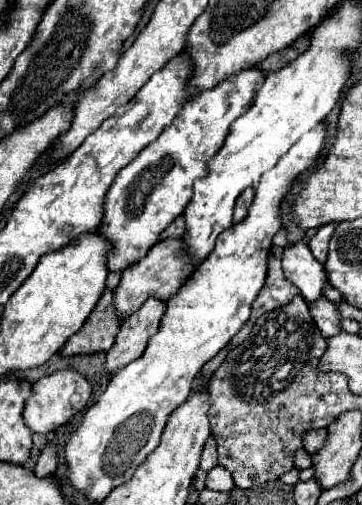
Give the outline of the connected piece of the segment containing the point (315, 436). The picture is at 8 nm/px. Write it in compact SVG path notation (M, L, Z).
M312 429L312 431L306 431L304 433L304 449L314 455L316 451L320 451L324 447L324 441L326 441L326 429Z

